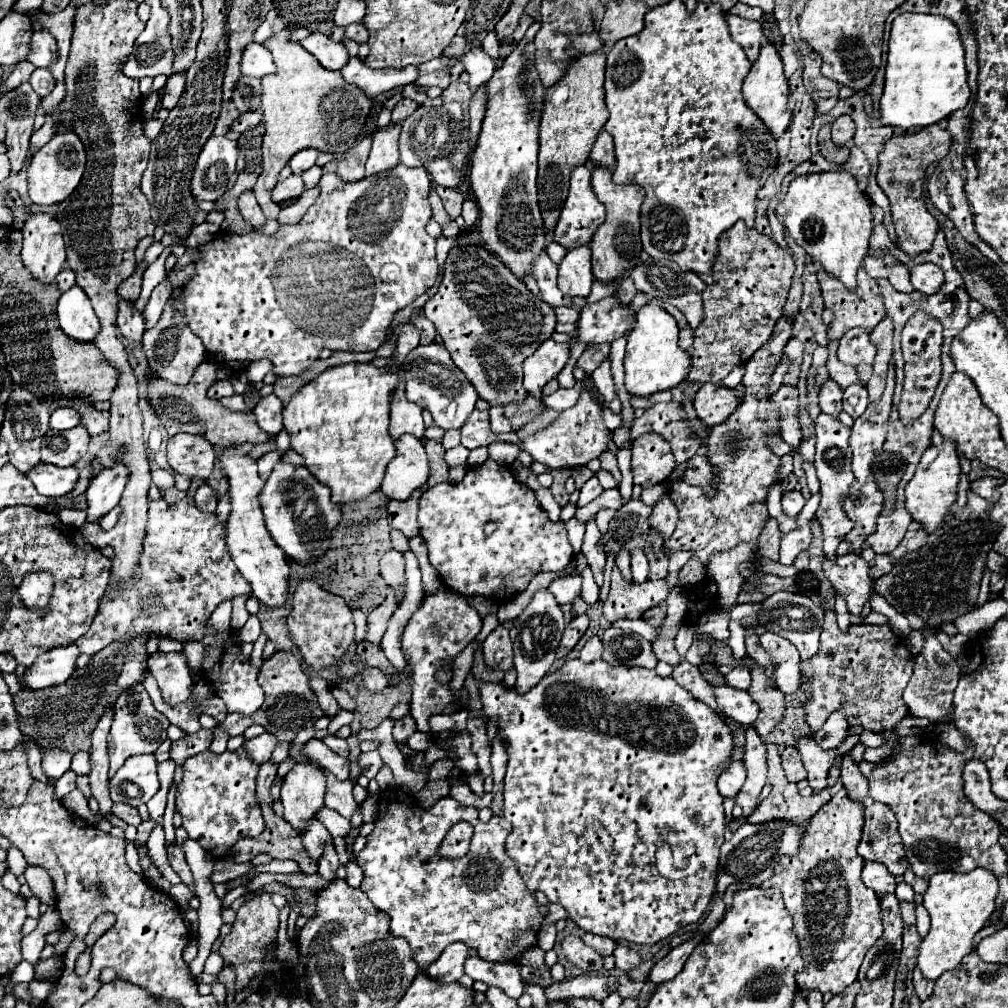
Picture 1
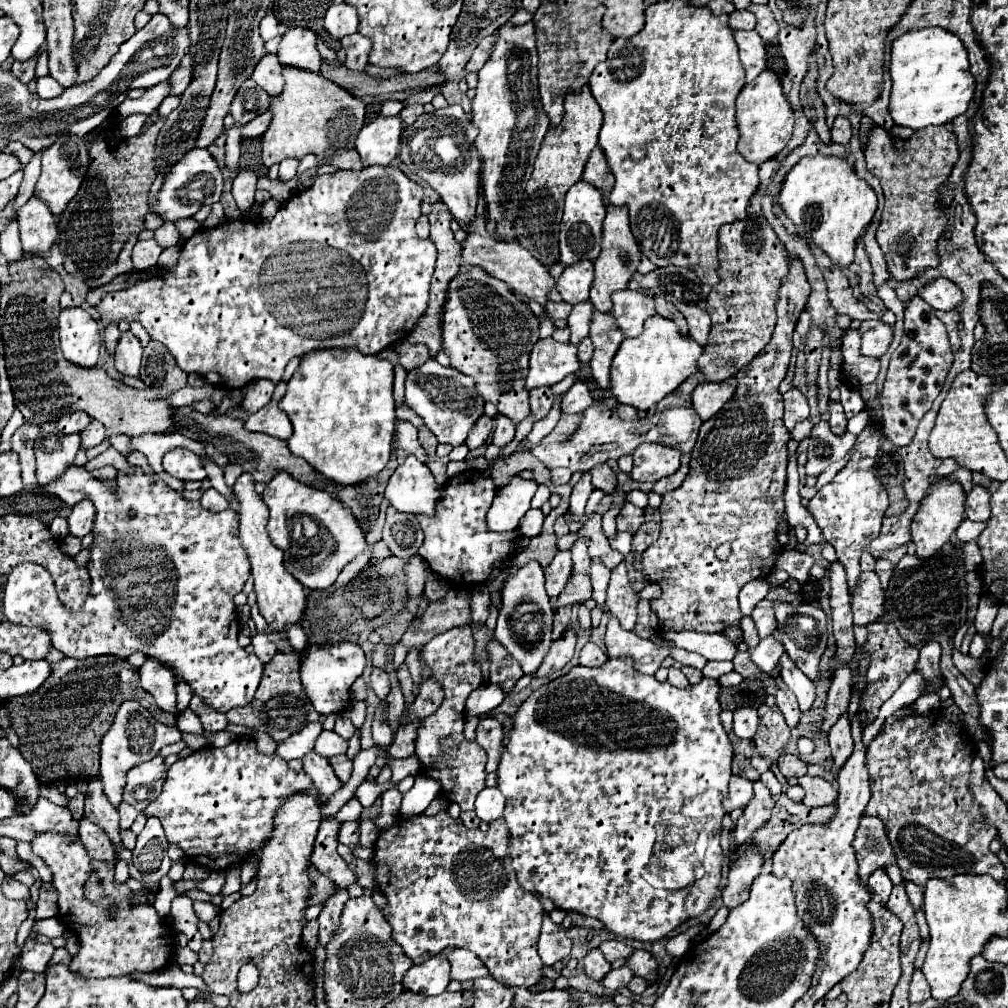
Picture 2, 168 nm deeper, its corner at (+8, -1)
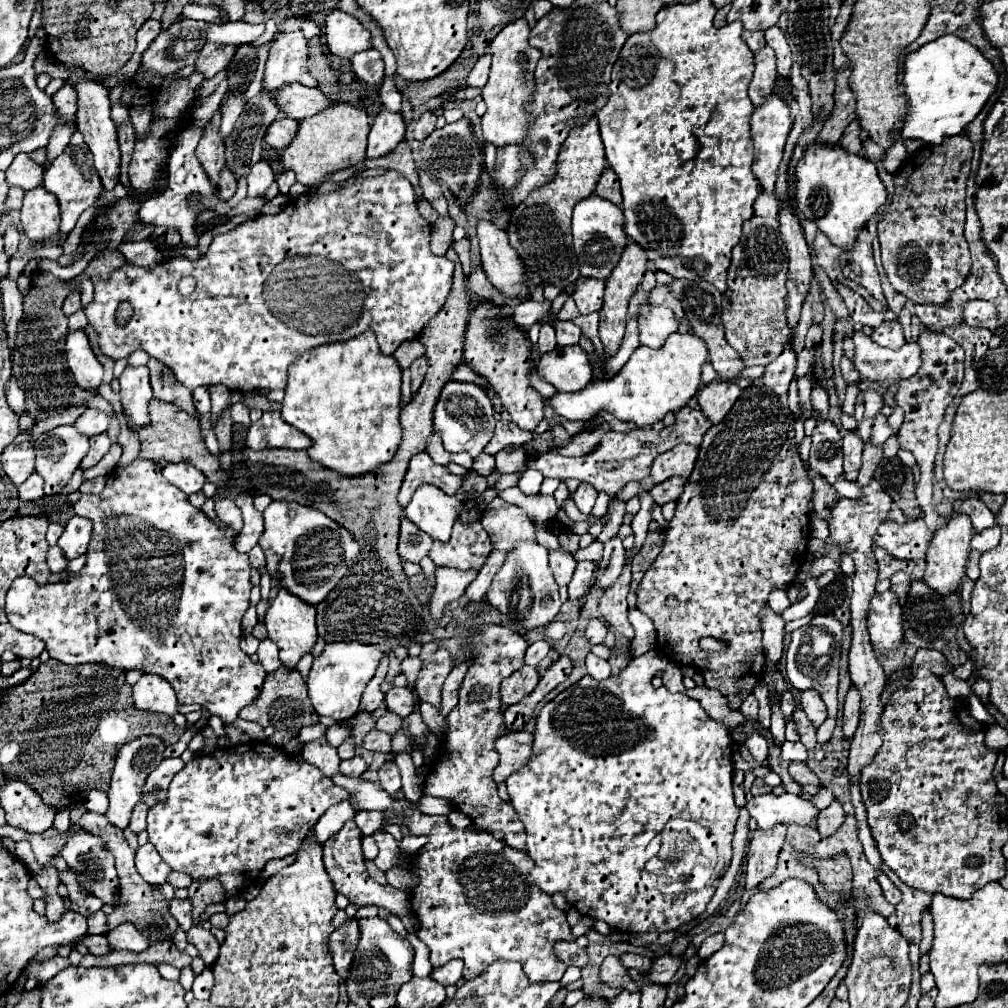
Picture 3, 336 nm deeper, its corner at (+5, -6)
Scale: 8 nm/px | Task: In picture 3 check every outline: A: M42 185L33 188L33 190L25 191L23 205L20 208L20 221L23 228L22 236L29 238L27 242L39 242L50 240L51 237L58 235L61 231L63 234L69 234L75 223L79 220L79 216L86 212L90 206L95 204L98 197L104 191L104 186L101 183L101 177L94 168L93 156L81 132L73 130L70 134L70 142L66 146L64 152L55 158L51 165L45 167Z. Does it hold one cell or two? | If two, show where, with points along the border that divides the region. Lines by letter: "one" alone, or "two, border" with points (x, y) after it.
A: two, border (42, 186), (57, 200), (60, 230)

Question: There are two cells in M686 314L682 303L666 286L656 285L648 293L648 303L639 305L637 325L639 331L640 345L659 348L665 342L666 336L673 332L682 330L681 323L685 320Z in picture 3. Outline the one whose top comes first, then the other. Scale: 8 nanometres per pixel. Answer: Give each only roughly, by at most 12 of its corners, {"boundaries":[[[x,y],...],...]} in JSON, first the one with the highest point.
{"boundaries":[[[656,285],[648,303],[666,306],[681,325],[682,303],[666,286]],[[639,305],[640,345],[659,348],[682,330],[669,308]]]}

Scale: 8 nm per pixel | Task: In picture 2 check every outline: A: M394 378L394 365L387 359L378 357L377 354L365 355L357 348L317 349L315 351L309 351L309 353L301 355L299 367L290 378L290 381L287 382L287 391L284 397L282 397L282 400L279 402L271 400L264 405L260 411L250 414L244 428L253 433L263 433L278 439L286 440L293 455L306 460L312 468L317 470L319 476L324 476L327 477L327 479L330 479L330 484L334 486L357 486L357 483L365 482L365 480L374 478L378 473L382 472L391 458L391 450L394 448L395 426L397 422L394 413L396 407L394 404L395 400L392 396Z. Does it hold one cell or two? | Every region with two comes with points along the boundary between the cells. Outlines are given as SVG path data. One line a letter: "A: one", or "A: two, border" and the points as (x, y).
A: two, border (279, 402), (278, 406), (285, 413), (292, 427), (291, 435), (286, 440)

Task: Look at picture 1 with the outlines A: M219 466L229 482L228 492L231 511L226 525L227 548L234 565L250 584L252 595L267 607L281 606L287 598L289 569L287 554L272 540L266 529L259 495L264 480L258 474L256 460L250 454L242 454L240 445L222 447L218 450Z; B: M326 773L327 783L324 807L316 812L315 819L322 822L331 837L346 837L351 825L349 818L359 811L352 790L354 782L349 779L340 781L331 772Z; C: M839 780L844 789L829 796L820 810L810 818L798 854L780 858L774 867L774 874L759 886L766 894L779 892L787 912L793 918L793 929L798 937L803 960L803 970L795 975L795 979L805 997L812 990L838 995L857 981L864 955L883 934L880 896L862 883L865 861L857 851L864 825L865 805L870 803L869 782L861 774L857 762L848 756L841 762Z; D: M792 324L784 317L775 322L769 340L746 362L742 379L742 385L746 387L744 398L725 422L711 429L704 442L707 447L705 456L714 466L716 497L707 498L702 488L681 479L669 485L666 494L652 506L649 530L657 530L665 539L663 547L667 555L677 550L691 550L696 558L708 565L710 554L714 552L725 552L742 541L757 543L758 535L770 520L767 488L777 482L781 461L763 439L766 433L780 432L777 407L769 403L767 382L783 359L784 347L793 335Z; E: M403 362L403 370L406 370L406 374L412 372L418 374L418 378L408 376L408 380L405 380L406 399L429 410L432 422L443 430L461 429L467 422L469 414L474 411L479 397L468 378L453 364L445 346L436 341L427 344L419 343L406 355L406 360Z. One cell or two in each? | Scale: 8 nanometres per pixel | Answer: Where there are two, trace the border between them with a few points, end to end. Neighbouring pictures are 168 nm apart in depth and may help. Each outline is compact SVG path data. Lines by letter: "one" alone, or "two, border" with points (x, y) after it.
A: one
B: two, border (325, 805), (337, 811), (348, 819)
C: two, border (845, 788), (846, 793), (851, 799), (864, 805)
D: two, border (669, 488), (669, 498), (677, 508), (678, 519), (673, 532), (665, 539)
E: one

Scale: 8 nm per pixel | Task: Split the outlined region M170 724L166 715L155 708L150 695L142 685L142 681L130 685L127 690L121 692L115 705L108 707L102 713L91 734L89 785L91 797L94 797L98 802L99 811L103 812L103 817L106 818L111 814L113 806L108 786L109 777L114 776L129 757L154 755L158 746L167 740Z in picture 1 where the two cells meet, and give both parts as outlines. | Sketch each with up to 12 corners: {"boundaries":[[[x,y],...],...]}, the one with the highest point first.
{"boundaries":[[[142,681],[120,693],[107,737],[109,777],[153,754],[171,722]],[[115,705],[91,734],[89,785],[103,817],[113,806],[109,793],[107,737]]]}

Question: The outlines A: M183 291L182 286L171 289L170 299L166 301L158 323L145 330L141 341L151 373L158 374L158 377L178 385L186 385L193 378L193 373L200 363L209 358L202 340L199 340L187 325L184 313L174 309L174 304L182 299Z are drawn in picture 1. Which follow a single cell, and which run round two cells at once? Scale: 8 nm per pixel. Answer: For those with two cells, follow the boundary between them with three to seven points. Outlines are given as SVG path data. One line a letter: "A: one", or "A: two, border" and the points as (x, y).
A: one

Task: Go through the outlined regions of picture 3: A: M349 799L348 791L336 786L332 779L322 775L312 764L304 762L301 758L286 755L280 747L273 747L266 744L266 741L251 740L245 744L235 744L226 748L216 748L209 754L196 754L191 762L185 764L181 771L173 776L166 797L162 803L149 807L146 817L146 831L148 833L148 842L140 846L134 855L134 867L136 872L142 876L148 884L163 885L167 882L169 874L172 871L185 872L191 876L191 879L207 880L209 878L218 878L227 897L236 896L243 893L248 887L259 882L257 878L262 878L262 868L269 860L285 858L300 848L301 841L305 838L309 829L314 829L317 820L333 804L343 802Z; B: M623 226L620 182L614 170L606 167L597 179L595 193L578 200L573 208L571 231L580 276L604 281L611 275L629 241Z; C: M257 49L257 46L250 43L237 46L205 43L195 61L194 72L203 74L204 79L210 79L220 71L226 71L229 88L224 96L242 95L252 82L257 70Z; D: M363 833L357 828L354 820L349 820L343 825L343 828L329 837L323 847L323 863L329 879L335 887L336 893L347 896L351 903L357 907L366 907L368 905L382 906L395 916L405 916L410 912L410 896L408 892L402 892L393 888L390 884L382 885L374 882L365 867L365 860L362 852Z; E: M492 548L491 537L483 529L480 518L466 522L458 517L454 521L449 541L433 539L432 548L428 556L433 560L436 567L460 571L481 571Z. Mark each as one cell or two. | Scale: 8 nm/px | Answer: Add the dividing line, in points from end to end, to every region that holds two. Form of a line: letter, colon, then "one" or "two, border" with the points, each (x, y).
A: two, border (148, 842), (154, 846), (161, 858), (172, 870)
B: two, border (594, 194), (596, 193), (621, 207)
C: two, border (237, 46), (232, 53), (232, 58), (226, 70)
D: one
E: one

